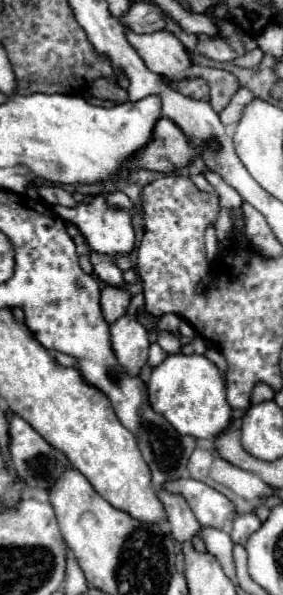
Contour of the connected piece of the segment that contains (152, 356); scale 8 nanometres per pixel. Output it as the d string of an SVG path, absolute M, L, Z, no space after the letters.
M153 343L151 349L149 349L149 361L147 361L147 365L153 369L153 367L157 367L165 357L167 357L167 355L163 353L163 349L161 349L157 343Z

